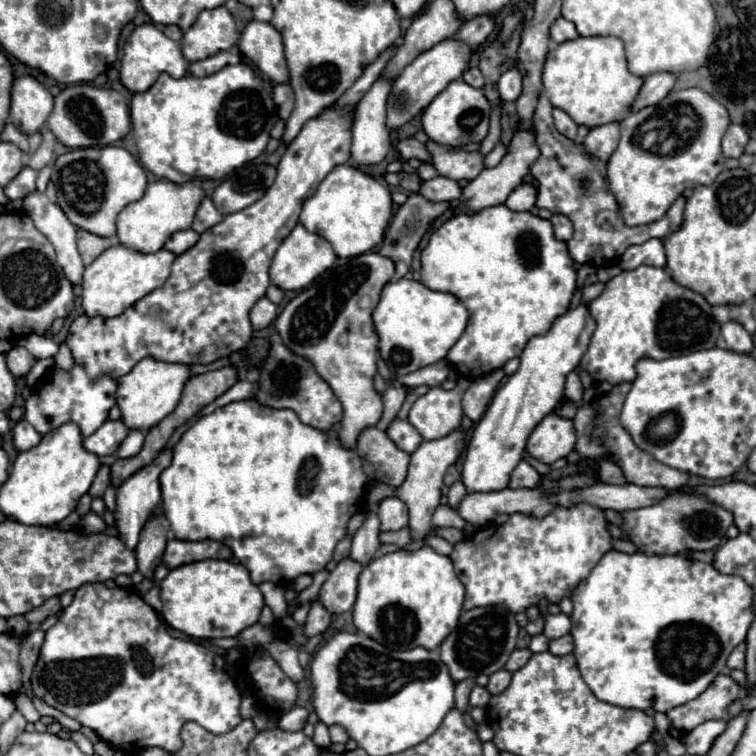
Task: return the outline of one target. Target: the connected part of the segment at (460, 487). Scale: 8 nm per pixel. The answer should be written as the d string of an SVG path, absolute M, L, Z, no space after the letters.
M455 481L455 483L449 487L449 493L447 493L447 497L449 497L449 505L455 507L455 505L465 497L465 493L467 493L465 485L463 485L461 481Z

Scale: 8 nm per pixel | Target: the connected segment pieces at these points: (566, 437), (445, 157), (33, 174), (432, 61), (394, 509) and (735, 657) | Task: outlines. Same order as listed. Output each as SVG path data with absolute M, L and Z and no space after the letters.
M549 413L533 429L527 441L527 451L541 463L553 463L561 457L567 457L575 449L575 427L571 419L565 419L557 413Z
M435 141L425 143L427 151L431 153L433 165L443 177L451 177L455 181L471 181L475 179L483 167L483 155L479 151L465 151L465 149L451 149L447 145L439 145Z
M23 167L21 173L3 189L9 201L21 201L23 197L27 197L27 193L35 191L35 179L37 179L37 171L31 167Z
M445 39L421 53L413 63L405 67L401 77L393 83L393 89L387 99L387 127L399 129L407 121L411 121L417 113L421 113L451 81L459 79L471 61L473 49L459 39Z
M387 497L379 503L381 531L399 531L407 525L407 507L397 497Z
M739 643L727 659L729 669L745 669L745 643Z

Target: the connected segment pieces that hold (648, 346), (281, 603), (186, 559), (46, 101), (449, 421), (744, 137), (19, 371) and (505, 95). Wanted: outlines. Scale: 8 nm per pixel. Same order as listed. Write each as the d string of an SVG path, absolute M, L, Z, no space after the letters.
M649 265L623 271L607 281L605 291L589 303L589 313L597 327L579 367L591 371L595 383L631 383L639 359L669 359L711 349L719 337L719 323L713 319L711 305L699 293L677 285L665 269Z
M264 582L259 586L263 594L265 604L273 612L275 619L281 620L287 616L288 603L284 596L284 589L272 582Z
M171 539L167 541L167 549L163 553L163 563L169 569L175 569L185 563L201 561L201 559L231 559L231 549L221 541L179 541Z
M31 75L17 77L11 89L9 119L23 133L37 133L53 109L53 95Z
M433 387L421 395L409 411L409 423L421 433L425 441L447 437L461 427L463 389L455 387L445 391L443 387Z
M729 125L723 137L723 155L737 159L743 153L747 141L749 141L749 135L741 125Z
M13 347L9 353L5 353L5 359L7 359L7 367L15 377L27 375L35 363L33 355L25 347Z
M513 67L513 69L507 69L499 81L497 81L497 91L501 95L503 101L515 101L519 97L519 93L523 91L523 79L521 79L521 73Z

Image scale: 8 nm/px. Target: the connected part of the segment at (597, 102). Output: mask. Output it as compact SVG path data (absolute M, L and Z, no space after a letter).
M577 37L573 41L559 43L549 51L543 67L543 93L549 97L551 105L563 109L577 125L587 125L589 129L595 125L605 125L607 121L621 121L627 115L627 105L635 101L639 85L643 85L643 77L629 73L623 41L617 37Z

